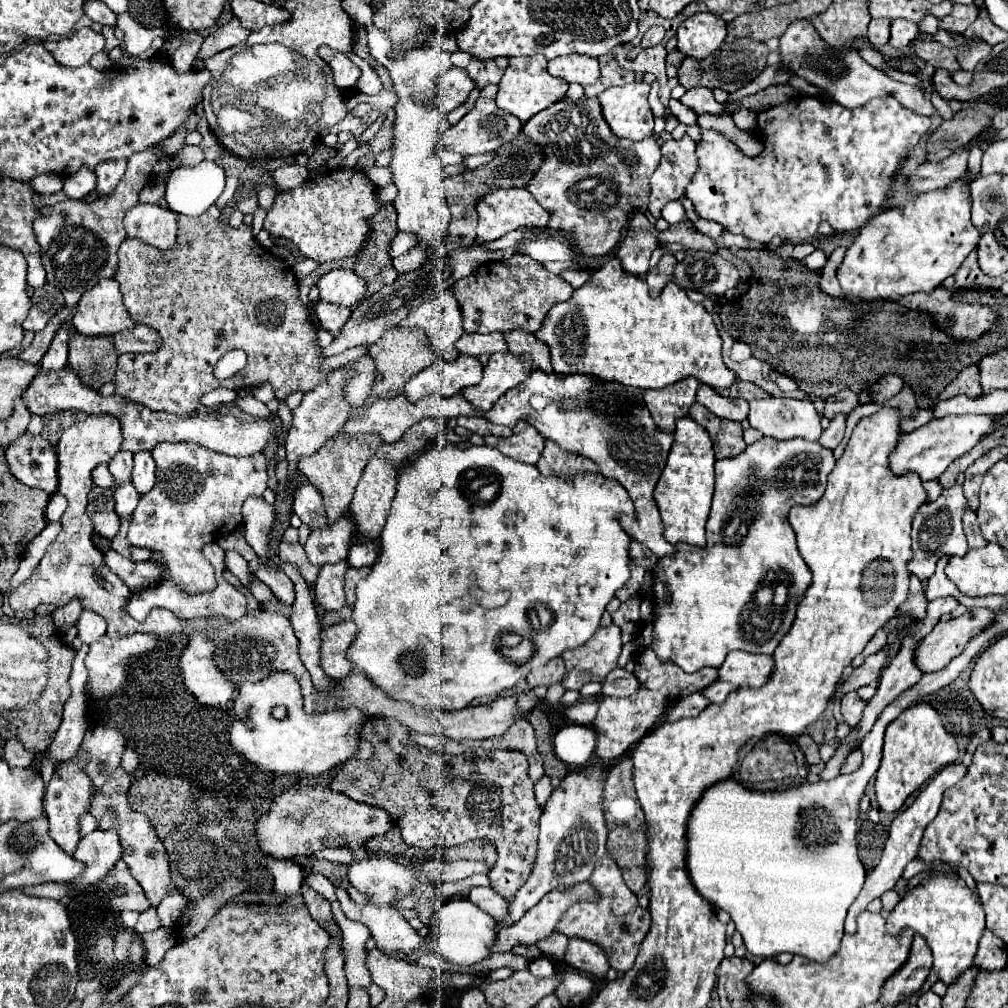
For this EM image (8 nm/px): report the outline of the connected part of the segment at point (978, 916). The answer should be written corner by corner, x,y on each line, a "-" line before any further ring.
931,876
911,892
907,892
887,918
889,934
897,936
907,928
927,940
933,952
933,970
939,974
939,980
943,984
951,986
969,966
973,966
977,944
985,930
985,912
979,898
967,888
961,878

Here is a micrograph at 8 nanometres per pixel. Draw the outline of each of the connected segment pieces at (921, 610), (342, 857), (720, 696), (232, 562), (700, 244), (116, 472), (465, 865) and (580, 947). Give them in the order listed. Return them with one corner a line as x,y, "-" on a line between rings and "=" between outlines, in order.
911,576
911,588
909,588
909,598
901,606
901,612
909,614
913,620
921,620
927,616
927,604
929,600
925,598
925,588
923,582
917,576
=
325,848
313,854
315,858
325,858
331,862
341,862
341,864
351,864
353,862
353,852
349,848
=
715,680
711,686
707,686
705,690
701,690
701,694
711,702
711,704
721,704
725,702
725,698
729,696
729,692
733,692
737,688
733,688
733,684
725,684
721,680
=
227,550
227,552
225,552
225,564
227,564
227,570
233,572
243,586
249,586
249,584
251,584
253,574
251,574
249,568
245,566
245,558
243,558
239,552
=
685,218
683,222
679,222
675,226
669,226
669,230
659,234
659,244
667,244
667,242
677,242
677,244
685,246
687,250
705,250
705,252
719,250
717,242
711,240
709,236
701,234
689,218
=
119,450
109,462
109,470
115,476
115,486
131,478
131,468
133,468
133,454
=
459,860
444,862
441,869
441,883
460,881
474,874
488,874
490,868
484,862
474,860
=
569,938
563,962
575,970
583,970
583,972
591,972
599,978
605,976
605,972
609,970
609,962
607,962
607,954
605,950
601,950
601,946
585,940
585,938

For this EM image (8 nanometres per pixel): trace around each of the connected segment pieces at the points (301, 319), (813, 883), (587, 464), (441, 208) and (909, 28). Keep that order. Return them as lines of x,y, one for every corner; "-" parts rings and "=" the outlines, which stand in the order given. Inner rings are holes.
213,204
205,214
195,216
195,218
179,214
179,218
177,218
177,242
175,242
175,248
171,248
171,250
167,250
167,252
155,250
155,248
151,248
151,246
147,246
147,244
141,244
139,240
129,240
129,238
119,246
119,262
115,280
117,280
119,286
121,286
121,294
123,294
125,306
127,306
127,310
129,310
129,314
131,314
131,318
133,318
135,322
139,322
139,324
141,324
141,322
143,322
143,324
149,324
151,328
155,328
155,330
161,334
163,346
161,346
157,352
153,352
153,354
123,354
123,356
119,356
117,374
115,374
115,394
117,394
117,396
131,398
131,400
135,400
135,402
147,406
149,410
163,410
163,412
171,412
171,414
191,414
191,412
195,412
195,408
199,406
199,398
201,398
205,392
215,390
215,388
221,388
221,386
223,386
223,388
231,388
231,390
239,390
239,388
255,386
255,384
261,384
261,382
269,382
269,384
273,386
277,398
283,400
283,398
289,396
291,392
303,392
303,394
305,394
305,392
311,392
311,390
315,390
319,384
327,382
327,378
331,376
331,372
325,372
325,370
321,368
321,362
325,360
325,356
323,356
323,352
321,352
321,348
319,348
319,344
317,344
317,330
315,330
315,328
311,326
311,322
309,322
307,306
299,300
299,288
297,288
297,278
295,278
293,268
291,268
287,262
283,262
281,258
269,254
267,248
259,246
259,242
257,242
257,240
253,238
253,234
251,234
251,226
241,224
239,228
231,228
231,226
219,228
219,226
217,226
217,216
219,216
219,214
221,214
221,210
219,210
215,204
-
237,348
241,348
243,352
247,352
247,366
245,366
241,372
237,372
235,376
227,378
227,380
215,378
213,370
215,370
217,360
219,360
225,352
237,350
=
873,728
861,742
863,764
857,772
847,776
837,776
829,782
819,780
817,784
803,782
797,788
785,792
755,792
743,788
733,778
713,784
705,796
697,802
691,812
687,826
687,870
695,888
707,898
715,908
725,910
741,932
745,948
753,956
779,956
783,952
793,956
803,956
813,962
831,960
841,948
843,922
847,908
855,902
863,888
865,868
857,856
857,818
859,802
865,796
865,786
875,776
881,762
883,748
883,728
-
803,808
825,808
839,828
833,844
809,850
801,844
801,810
=
547,440
545,444
545,450
541,454
541,460
537,462
537,468
545,476
565,476
565,478
571,478
575,474
585,474
585,472
591,472
591,474
599,472
597,464
593,464
583,456
561,450
551,440
=
417,48
407,50
401,58
389,60
385,68
391,74
393,88
399,96
395,104
397,120
393,124
393,146
391,146
391,162
389,170
393,174
393,184
397,186
397,198
393,206
397,210
397,226
403,232
417,234
419,242
427,246
429,252
445,258
449,252
439,240
445,236
449,228
449,208
445,200
445,174
443,164
437,156
437,144
441,134
449,128
447,114
439,110
433,102
437,96
439,78
453,68
449,54
439,48
=
899,18
899,20
893,20
893,22
891,22
891,40
889,40
889,44
891,44
893,48
905,48
905,46
909,46
909,42
915,40
919,34
921,34
921,32
919,32
919,24
915,24
915,22
911,22
911,20

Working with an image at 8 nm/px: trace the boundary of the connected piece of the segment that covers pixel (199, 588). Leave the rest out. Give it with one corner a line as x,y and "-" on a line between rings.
193,442
157,444
157,448
153,448
151,454
157,464
157,482
151,492
147,492
139,498
139,504
131,516
131,526
129,526
127,538
129,538
131,546
159,552
163,558
163,566
169,572
169,580
181,592
185,592
185,594
213,592
213,588
215,588
213,566
207,560
203,560
201,548
209,542
221,540
223,536
235,532
241,526
241,522
243,522
241,506
243,506
245,498
251,494
261,496
267,488
267,462
265,462
263,454
235,458
235,456
211,452

